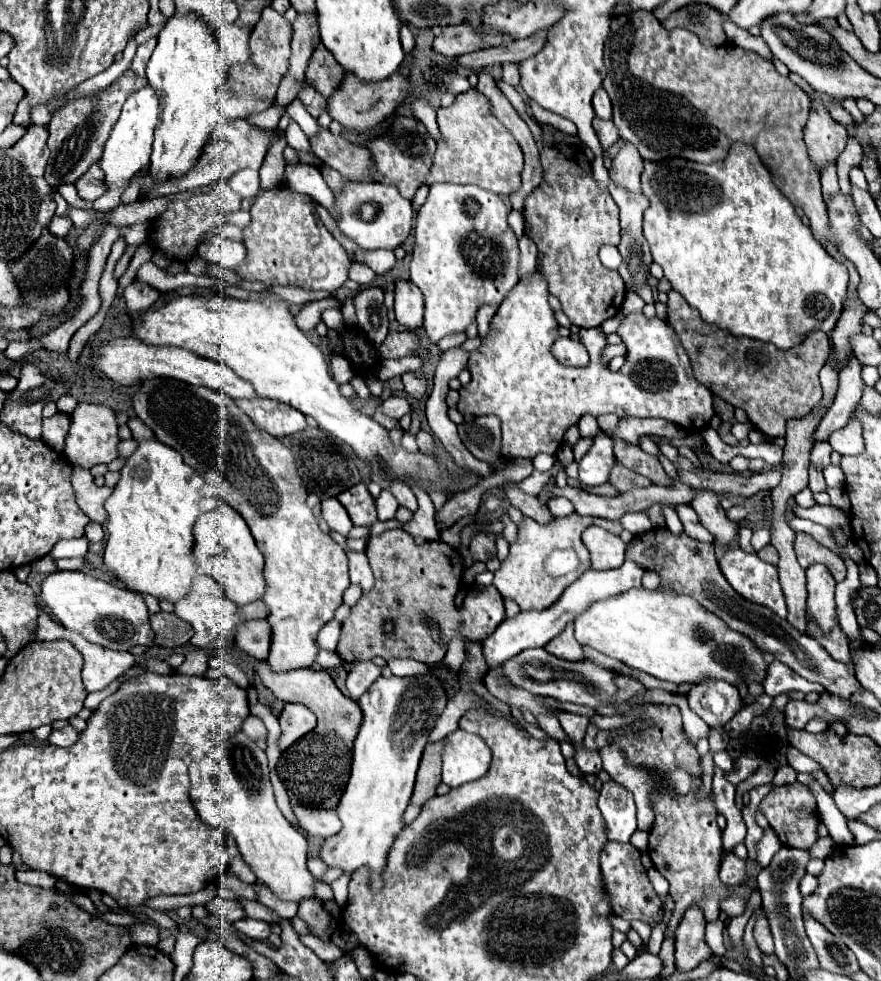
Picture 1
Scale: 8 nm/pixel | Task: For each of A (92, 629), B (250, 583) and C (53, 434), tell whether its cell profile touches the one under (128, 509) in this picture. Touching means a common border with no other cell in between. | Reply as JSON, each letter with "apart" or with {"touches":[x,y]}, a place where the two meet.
{"A":{"touches":[130,589]},"B":{"touches":[193,540]},"C":"apart"}

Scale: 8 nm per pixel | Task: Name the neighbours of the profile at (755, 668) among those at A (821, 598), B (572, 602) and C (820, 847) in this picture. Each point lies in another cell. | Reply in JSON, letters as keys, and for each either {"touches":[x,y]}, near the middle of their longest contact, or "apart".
{"A":"apart","B":{"touches":[604,598]},"C":"apart"}

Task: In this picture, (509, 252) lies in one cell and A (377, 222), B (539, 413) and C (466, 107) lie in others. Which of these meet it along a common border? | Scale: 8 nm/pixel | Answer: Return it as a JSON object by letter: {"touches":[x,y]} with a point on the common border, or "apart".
{"A":{"touches":[413,223]},"B":{"touches":[509,292]},"C":{"touches":[469,184]}}

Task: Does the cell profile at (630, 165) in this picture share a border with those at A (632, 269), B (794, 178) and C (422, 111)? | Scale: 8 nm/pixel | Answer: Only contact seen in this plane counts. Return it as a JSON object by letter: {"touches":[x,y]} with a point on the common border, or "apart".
{"A":{"touches":[624,187]},"B":{"touches":[634,146]},"C":"apart"}

